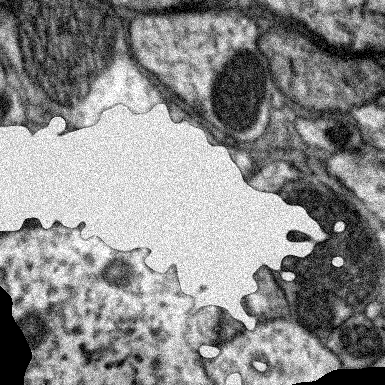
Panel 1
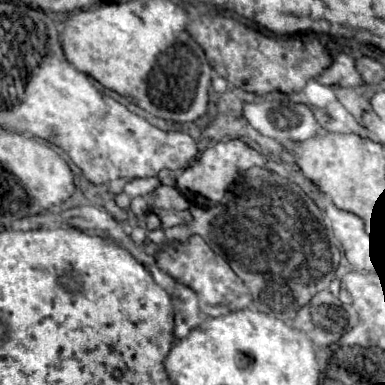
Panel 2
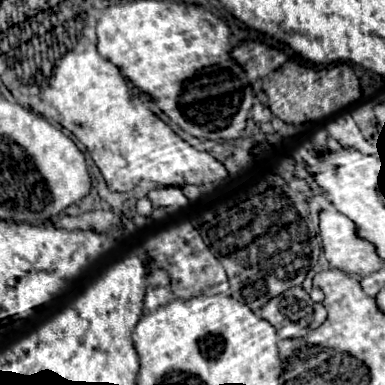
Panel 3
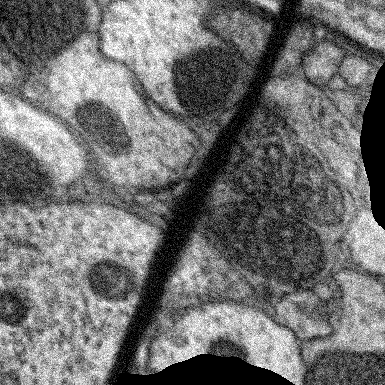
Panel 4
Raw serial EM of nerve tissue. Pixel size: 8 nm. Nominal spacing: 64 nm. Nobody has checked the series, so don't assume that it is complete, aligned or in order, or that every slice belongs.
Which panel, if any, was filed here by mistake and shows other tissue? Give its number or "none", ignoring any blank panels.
none

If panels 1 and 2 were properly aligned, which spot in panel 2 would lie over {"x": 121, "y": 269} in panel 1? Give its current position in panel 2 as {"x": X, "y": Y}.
{"x": 71, "y": 277}

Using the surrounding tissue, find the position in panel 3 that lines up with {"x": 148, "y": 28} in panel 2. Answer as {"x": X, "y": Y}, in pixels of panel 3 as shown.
{"x": 192, "y": 39}

